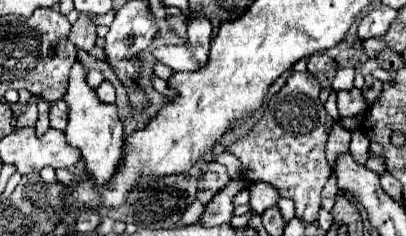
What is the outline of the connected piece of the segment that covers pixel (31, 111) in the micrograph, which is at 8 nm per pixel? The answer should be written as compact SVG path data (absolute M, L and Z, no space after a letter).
M32 103L28 104L25 112L23 113L23 118L18 118L16 122L17 127L29 127L31 125L35 125L38 117L38 108L37 104Z

